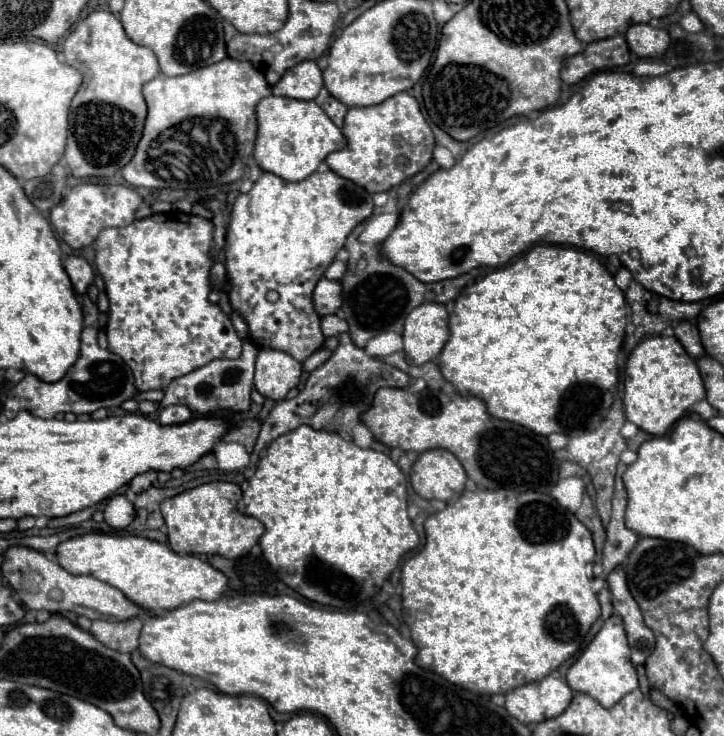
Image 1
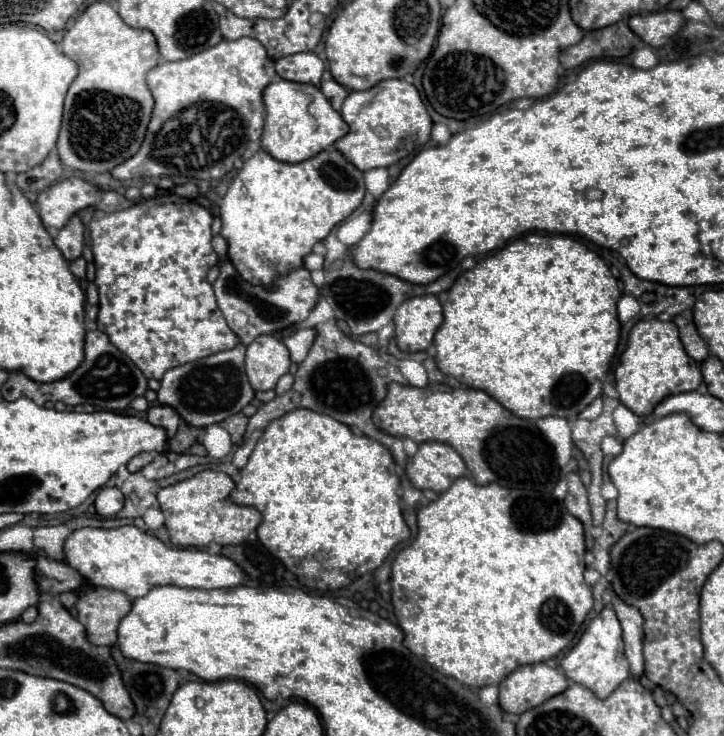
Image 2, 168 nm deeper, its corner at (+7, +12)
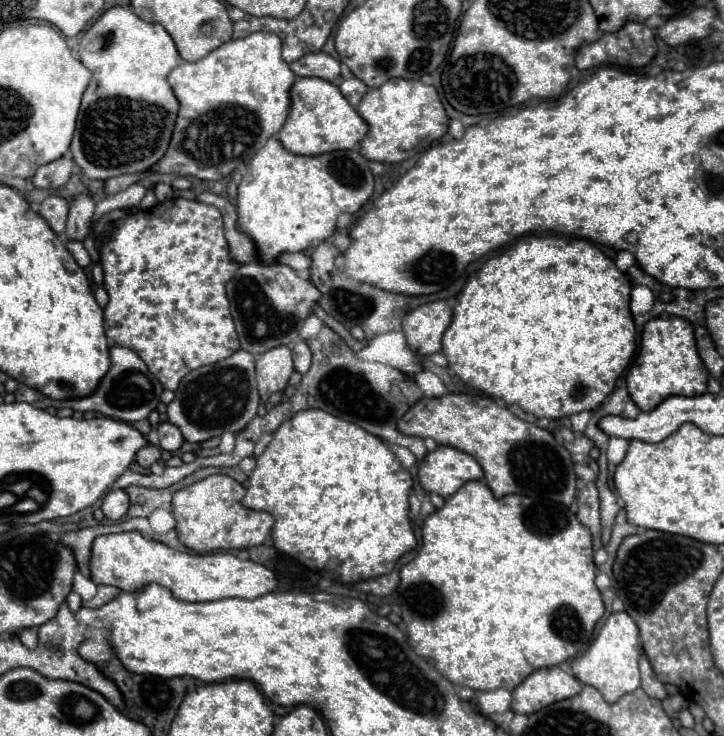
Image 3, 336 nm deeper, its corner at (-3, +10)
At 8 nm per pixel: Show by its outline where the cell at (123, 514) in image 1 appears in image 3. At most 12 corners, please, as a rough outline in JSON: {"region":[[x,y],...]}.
{"region":[[110,490],[102,500],[102,512],[120,520],[128,512],[128,494]]}

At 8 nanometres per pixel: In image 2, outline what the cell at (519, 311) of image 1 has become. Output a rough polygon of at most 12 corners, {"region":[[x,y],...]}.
{"region":[[566,234],[458,276],[442,374],[518,418],[602,394],[622,292]]}

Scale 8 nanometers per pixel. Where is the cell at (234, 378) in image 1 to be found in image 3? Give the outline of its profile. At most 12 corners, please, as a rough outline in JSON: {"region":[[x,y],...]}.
{"region":[[256,358],[192,370],[168,404],[186,442],[240,432],[258,410]]}

